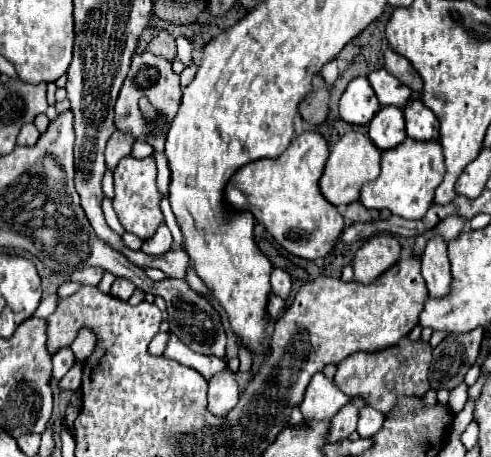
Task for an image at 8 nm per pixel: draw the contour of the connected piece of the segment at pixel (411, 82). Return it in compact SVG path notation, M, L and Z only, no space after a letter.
M386 50L384 52L384 68L390 74L394 74L398 80L402 80L406 86L410 86L416 94L422 92L422 78L418 76L418 72L412 68L412 64L406 58L398 56L392 50Z

